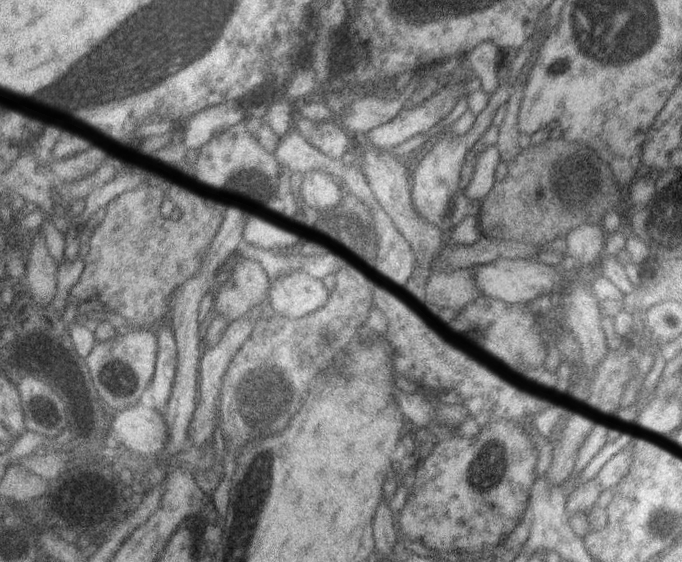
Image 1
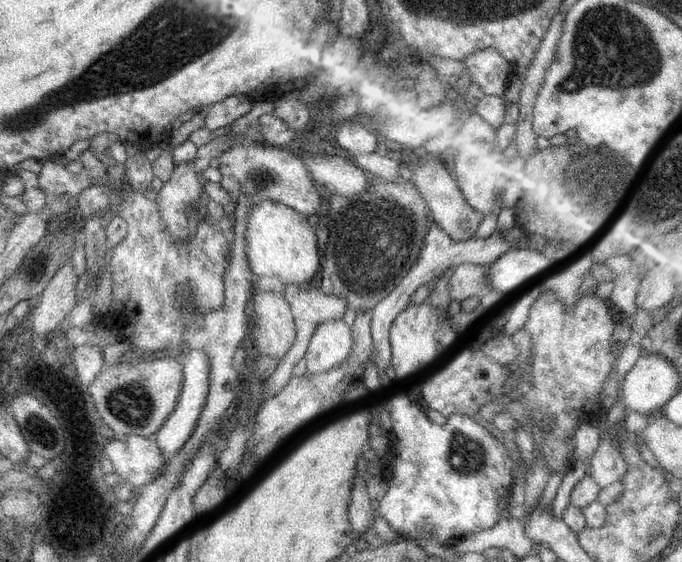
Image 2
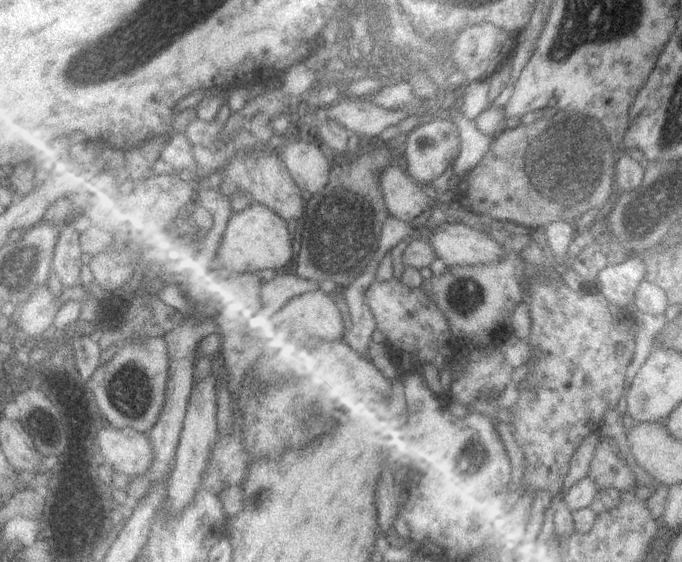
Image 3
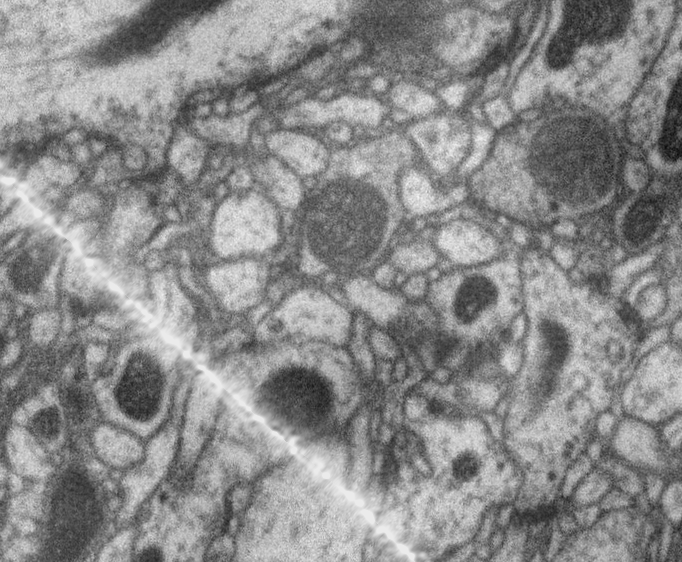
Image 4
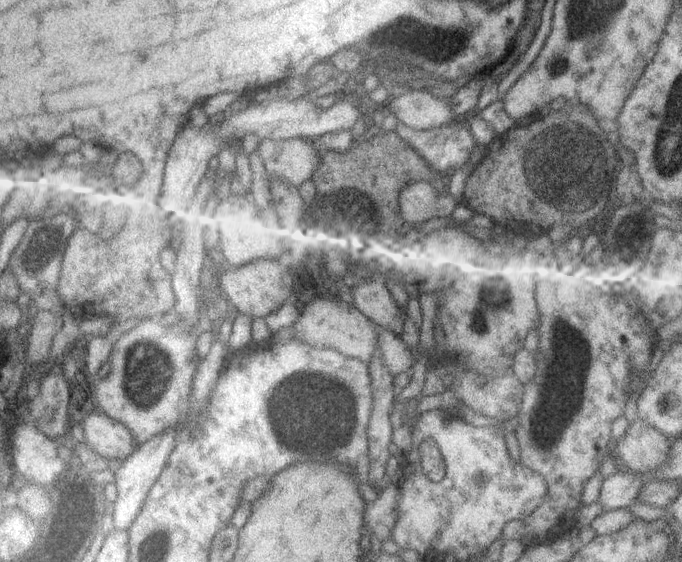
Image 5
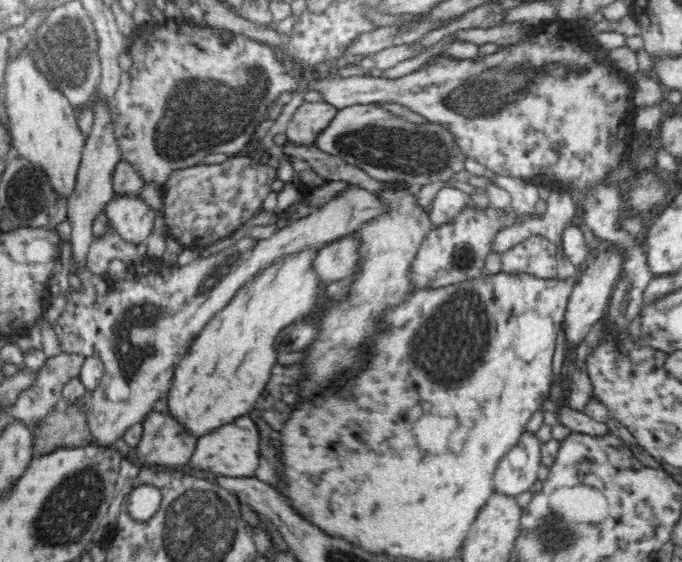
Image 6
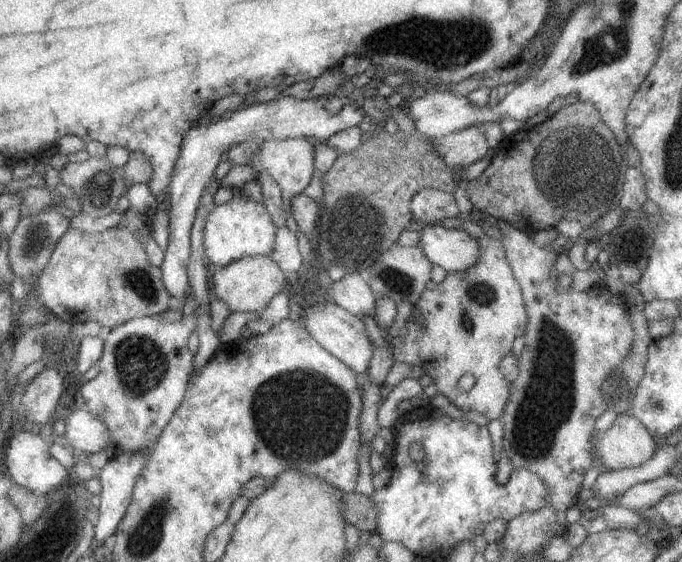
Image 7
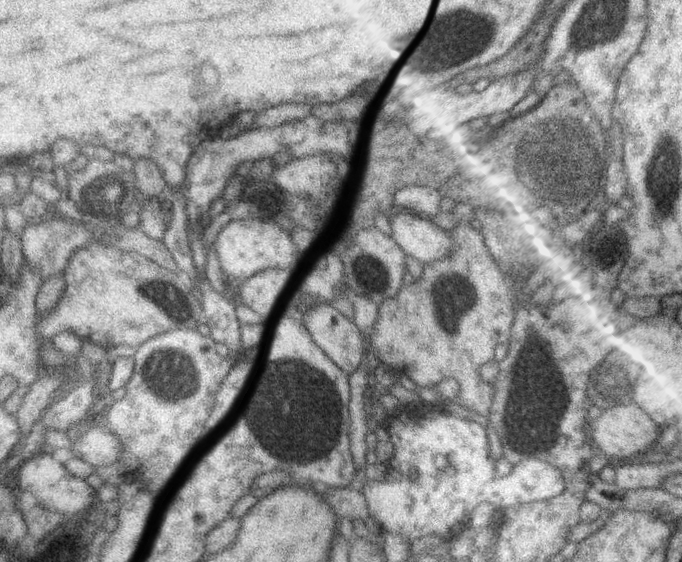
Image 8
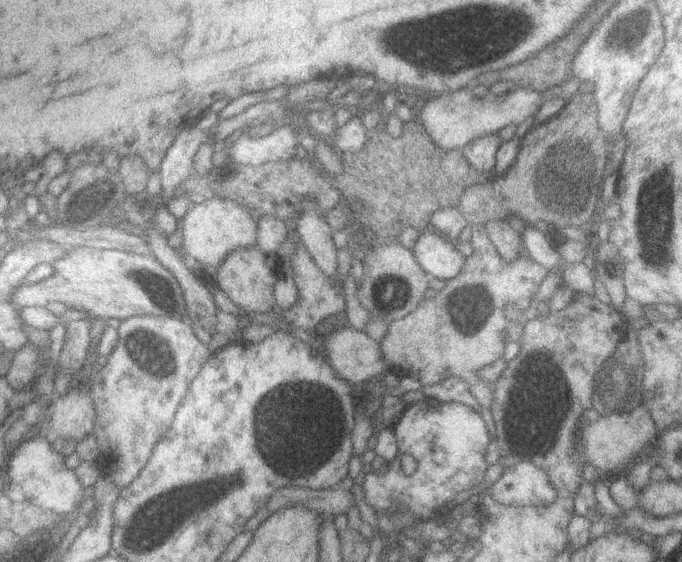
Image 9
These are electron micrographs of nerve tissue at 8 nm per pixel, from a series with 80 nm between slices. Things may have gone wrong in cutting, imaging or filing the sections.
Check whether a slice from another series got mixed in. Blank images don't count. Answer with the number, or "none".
6

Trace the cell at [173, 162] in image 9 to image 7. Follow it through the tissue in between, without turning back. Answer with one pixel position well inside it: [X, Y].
[285, 118]

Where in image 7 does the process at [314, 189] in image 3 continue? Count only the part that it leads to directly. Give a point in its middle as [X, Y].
[291, 162]

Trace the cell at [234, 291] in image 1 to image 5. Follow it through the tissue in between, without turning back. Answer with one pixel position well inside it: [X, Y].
[257, 289]

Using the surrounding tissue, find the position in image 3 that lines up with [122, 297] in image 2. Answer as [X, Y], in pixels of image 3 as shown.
[104, 296]

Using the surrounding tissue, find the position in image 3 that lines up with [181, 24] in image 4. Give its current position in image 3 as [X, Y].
[181, 25]

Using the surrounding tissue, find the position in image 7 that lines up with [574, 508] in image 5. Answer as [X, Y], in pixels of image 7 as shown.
[564, 507]

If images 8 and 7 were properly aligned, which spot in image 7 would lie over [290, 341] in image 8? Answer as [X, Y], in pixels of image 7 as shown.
[298, 351]

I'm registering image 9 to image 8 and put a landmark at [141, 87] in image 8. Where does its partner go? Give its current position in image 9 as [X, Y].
[140, 87]

